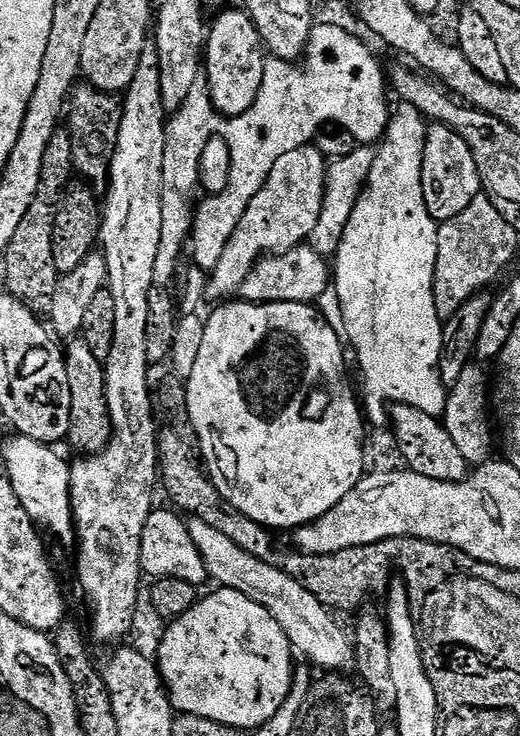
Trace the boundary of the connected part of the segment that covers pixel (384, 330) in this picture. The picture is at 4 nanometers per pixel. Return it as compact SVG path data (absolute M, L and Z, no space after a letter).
M401 103L399 107L400 109L397 112L395 109L391 113L388 128L382 137L382 143L376 148L376 161L368 175L368 183L364 185L364 190L361 192L358 202L354 206L354 214L350 214L350 222L346 226L346 234L342 238L340 249L336 251L334 257L334 291L342 306L342 314L344 315L343 331L346 333L346 340L350 348L350 343L352 343L352 348L356 351L356 360L360 363L360 372L364 375L364 392L368 397L365 400L363 397L362 404L366 409L367 419L371 423L373 420L376 424L387 421L386 405L389 402L392 404L414 406L431 416L437 418L443 417L449 394L449 389L444 386L443 380L440 377L440 359L444 350L445 325L442 323L438 310L434 306L434 266L438 262L438 221L430 214L430 210L426 210L424 182L422 180L424 143L428 138L429 125L426 123L424 115L414 106Z

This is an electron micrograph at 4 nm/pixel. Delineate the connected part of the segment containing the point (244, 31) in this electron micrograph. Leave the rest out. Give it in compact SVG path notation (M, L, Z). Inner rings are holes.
M247 11L219 13L216 21L211 21L206 32L206 80L207 93L212 104L223 117L235 118L246 114L254 106L264 81L266 49L264 40L258 34L254 22Z

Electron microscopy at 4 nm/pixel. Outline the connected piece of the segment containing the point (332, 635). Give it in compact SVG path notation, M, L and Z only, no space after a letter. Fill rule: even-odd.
M189 519L187 526L190 538L204 560L209 577L213 581L216 579L215 583L219 587L238 590L246 594L246 598L261 604L272 615L274 622L282 626L289 644L299 655L301 652L310 663L317 664L320 668L328 668L324 670L344 670L340 668L346 667L347 664L349 667L353 663L354 644L349 633L347 636L336 625L336 616L310 590L300 586L282 570L267 565L246 550L240 549L230 538L226 538L225 534L218 533L204 522Z

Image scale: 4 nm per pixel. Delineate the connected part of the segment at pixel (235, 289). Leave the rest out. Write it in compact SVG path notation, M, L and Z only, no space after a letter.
M305 146L303 148L299 148L298 150L292 150L284 154L282 158L278 158L278 162L274 166L274 170L270 174L270 178L266 181L266 183L264 183L262 190L258 190L258 194L254 197L254 199L252 199L250 206L246 210L246 214L242 218L242 222L238 222L238 230L234 230L234 234L230 238L230 242L226 246L226 250L222 250L222 258L218 258L218 266L214 266L211 270L210 284L214 290L216 287L216 292L218 295L224 296L220 298L231 297L228 296L231 292L233 292L233 294L239 293L240 287L243 286L248 275L252 273L252 269L255 268L261 260L274 256L284 256L287 252L294 251L295 248L301 247L301 245L303 245L305 241L311 237L314 226L318 226L318 214L322 214L322 202L324 201L324 187L326 186L328 165L329 161L315 148L315 146Z

